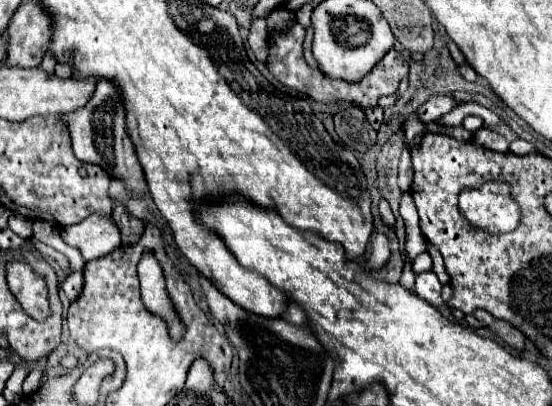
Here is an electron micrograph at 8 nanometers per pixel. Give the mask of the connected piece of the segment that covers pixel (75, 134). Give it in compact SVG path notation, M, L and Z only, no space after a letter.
M99 81L95 93L91 95L91 99L87 101L85 107L71 111L71 113L63 113L61 115L63 123L69 129L71 141L73 141L73 153L79 161L85 163L93 163L99 165L103 169L107 169L109 177L113 181L119 181L125 185L125 189L129 193L133 193L135 197L143 197L147 191L147 183L145 183L145 175L143 169L137 161L133 143L127 135L125 129L125 119L123 119L123 103L121 103L121 95L115 93L115 87L109 81Z

